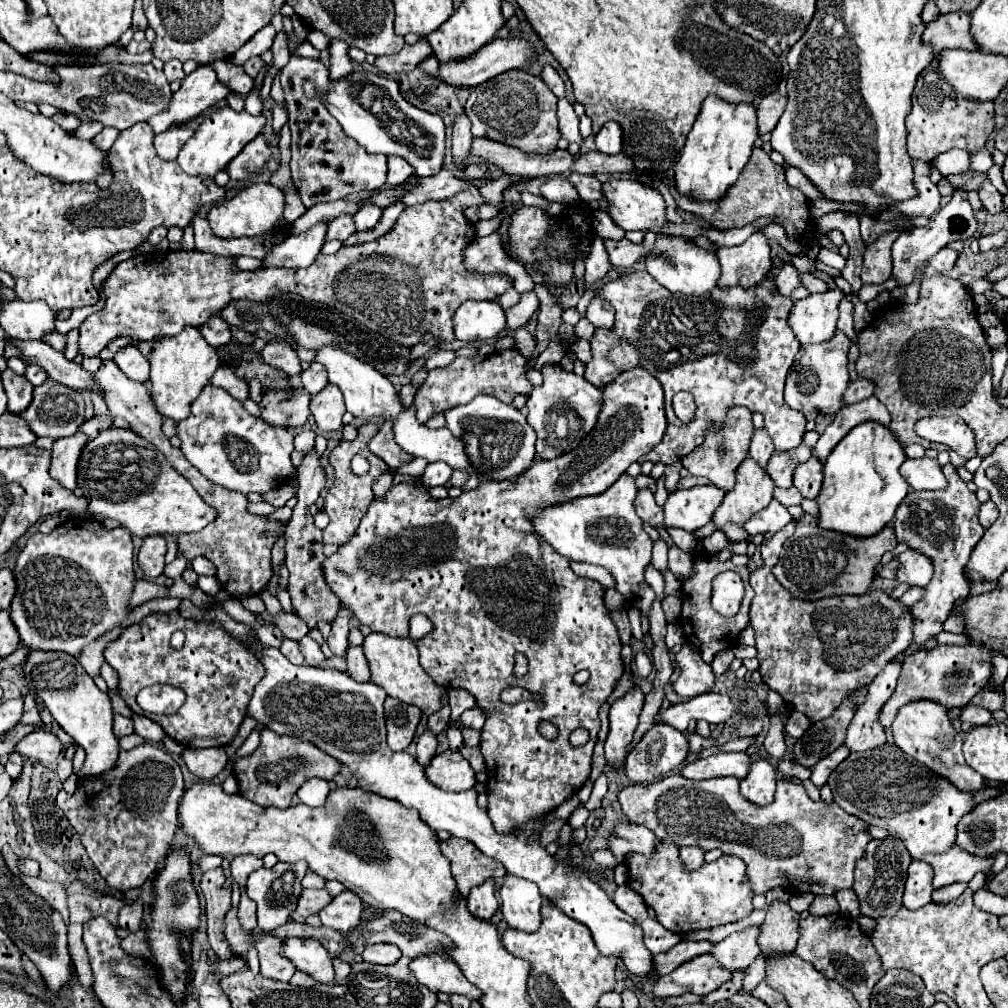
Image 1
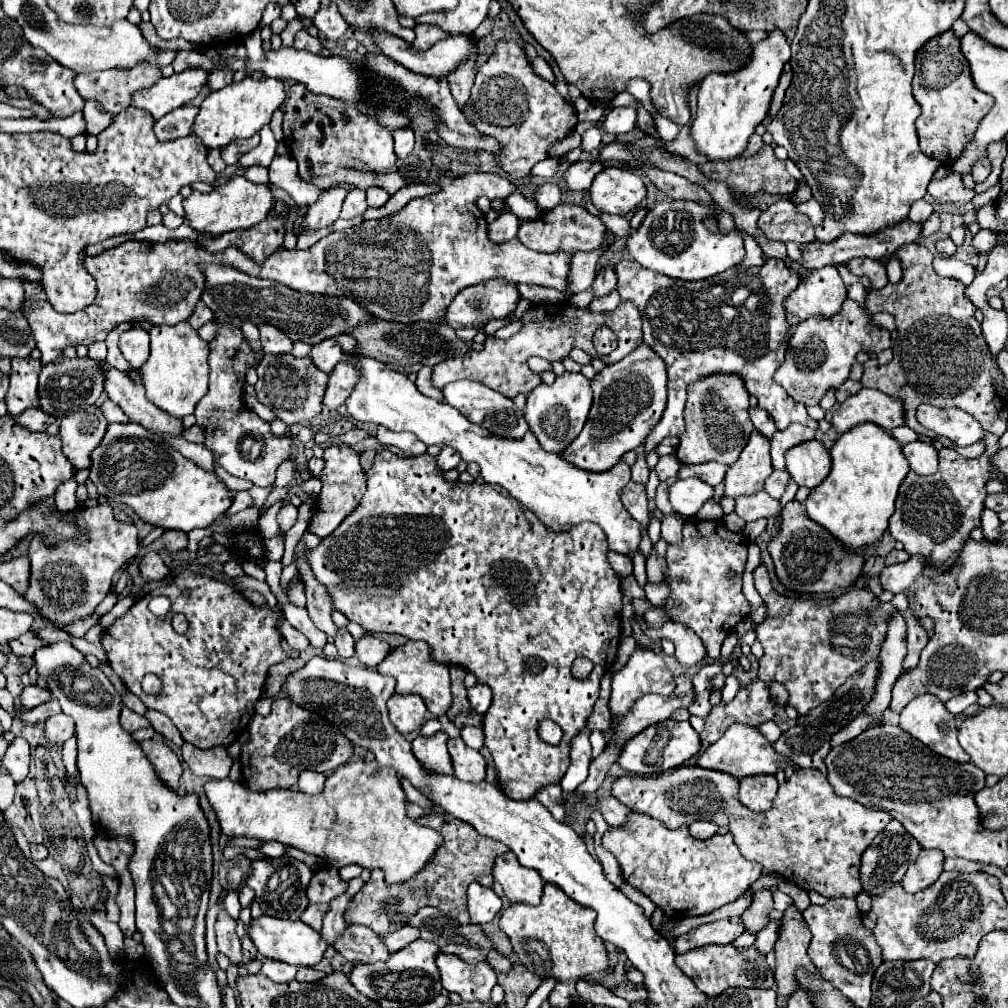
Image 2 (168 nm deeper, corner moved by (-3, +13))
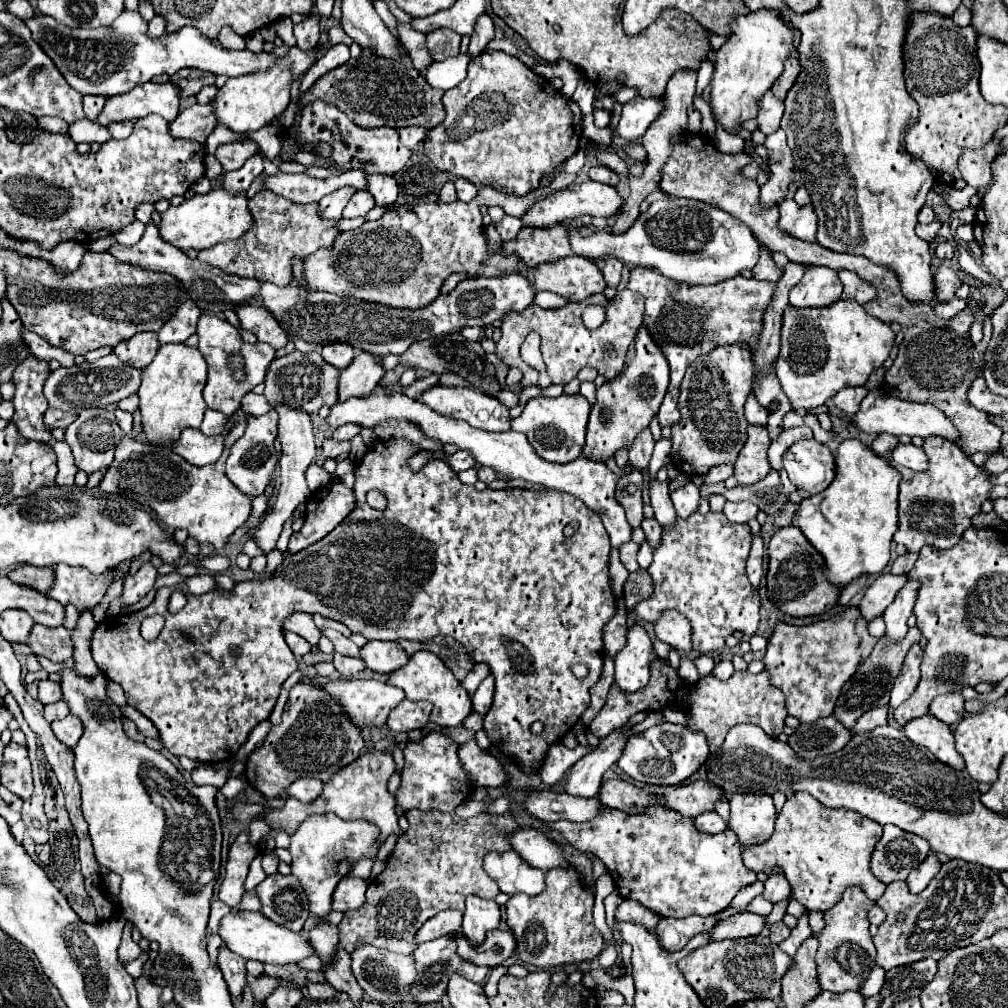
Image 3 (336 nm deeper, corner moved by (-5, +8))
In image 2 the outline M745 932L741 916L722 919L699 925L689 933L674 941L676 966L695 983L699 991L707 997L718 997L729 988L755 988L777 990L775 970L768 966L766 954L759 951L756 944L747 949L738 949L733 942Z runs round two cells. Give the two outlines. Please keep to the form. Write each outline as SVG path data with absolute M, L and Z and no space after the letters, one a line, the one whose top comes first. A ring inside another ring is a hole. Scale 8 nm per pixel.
M741 916L737 918L722 919L699 925L689 933L681 935L674 941L673 946L676 954L686 953L704 945L726 945L733 944L745 932Z
M734 944L704 945L686 953L677 954L676 966L695 983L699 991L707 997L718 997L729 988L755 988L777 990L775 984L775 970L768 966L766 954L759 951L756 944L747 949L738 949Z

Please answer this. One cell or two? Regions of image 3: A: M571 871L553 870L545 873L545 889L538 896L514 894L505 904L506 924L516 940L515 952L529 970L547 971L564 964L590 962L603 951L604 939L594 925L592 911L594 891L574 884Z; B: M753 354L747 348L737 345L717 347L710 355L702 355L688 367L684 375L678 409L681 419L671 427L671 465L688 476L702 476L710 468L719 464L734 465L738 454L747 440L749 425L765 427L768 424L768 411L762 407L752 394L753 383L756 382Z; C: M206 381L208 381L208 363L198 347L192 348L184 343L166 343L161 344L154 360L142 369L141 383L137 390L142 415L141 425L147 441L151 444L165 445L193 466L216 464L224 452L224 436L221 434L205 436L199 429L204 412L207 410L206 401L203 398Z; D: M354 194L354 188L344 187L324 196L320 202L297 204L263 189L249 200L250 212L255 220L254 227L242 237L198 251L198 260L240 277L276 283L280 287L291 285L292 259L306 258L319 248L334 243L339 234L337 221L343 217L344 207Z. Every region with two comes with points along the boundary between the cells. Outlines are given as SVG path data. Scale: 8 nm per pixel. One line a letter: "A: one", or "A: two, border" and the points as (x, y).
A: one
B: two, border (751, 394), (744, 402), (744, 417), (749, 424)
C: two, border (198, 429), (190, 426), (184, 427), (176, 439), (166, 446)
D: two, border (317, 203), (317, 212), (323, 218), (336, 221)

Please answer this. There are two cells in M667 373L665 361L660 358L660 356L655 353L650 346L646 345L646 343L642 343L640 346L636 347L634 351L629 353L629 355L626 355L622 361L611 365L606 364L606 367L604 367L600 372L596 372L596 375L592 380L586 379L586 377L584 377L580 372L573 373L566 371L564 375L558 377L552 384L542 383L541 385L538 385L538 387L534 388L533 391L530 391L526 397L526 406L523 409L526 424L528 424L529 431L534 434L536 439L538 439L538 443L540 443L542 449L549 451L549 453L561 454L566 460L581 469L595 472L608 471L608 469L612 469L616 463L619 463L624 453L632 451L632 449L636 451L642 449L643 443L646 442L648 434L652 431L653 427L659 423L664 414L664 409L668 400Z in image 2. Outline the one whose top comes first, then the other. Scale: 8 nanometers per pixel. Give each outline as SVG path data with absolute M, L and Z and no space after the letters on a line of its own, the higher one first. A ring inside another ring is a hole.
M646 343L636 347L622 361L611 365L606 364L606 367L600 372L596 372L596 375L591 380L593 403L584 427L578 437L561 455L581 469L601 472L612 469L616 463L619 463L624 453L632 451L632 449L636 451L642 449L648 434L659 423L664 414L668 400L667 373L665 361Z
M566 371L554 383L542 383L530 391L523 409L529 431L538 439L542 449L549 453L562 454L581 433L593 403L591 380L582 373Z

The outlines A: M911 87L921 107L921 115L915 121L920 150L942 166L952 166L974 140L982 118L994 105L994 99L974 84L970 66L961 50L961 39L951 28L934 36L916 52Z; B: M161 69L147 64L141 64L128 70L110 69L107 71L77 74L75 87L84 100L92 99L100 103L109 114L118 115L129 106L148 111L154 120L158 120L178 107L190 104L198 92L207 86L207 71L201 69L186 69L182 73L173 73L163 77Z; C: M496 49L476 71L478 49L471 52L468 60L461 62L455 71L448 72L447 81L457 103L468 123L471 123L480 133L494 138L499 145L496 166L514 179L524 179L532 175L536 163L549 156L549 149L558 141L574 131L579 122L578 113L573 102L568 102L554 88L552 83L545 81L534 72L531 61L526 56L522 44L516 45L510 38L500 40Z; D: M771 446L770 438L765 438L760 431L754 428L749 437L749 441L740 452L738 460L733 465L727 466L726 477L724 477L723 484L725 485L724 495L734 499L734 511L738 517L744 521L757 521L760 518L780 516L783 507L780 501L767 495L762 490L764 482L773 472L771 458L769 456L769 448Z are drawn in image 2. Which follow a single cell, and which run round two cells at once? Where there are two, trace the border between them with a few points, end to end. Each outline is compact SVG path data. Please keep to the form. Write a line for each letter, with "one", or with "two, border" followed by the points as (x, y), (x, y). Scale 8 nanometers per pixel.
A: one
B: two, border (162, 77), (158, 78), (151, 85), (140, 88), (130, 98), (130, 105)
C: two, border (477, 71), (469, 90), (469, 97), (461, 110)
D: two, border (760, 491), (758, 490), (753, 494), (738, 495), (733, 498)

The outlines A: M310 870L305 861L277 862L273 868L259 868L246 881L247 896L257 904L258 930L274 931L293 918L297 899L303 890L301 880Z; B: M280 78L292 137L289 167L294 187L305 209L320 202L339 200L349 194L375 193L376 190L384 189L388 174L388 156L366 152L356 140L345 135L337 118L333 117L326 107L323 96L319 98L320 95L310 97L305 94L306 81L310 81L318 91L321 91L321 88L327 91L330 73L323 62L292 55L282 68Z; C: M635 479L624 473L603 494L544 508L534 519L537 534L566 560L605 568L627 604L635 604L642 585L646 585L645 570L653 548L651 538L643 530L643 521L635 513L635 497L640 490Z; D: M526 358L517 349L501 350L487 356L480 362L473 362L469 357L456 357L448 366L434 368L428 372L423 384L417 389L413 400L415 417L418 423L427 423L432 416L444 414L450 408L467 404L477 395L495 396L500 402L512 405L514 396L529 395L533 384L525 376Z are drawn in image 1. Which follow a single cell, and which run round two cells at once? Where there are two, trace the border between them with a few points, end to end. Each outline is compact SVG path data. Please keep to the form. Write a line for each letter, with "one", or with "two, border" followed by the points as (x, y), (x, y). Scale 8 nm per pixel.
A: one
B: one
C: one
D: one

